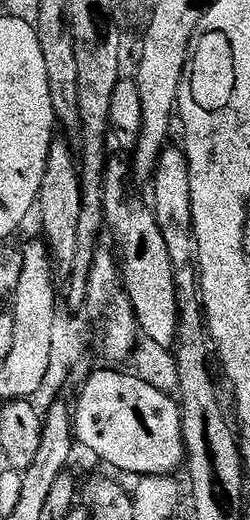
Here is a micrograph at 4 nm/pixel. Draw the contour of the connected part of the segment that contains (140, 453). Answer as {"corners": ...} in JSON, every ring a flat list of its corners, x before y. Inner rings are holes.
{"corners":[[96,371,84,383,80,396,74,402,75,438,98,453,105,464,117,467,128,475,147,477,149,475,171,476,185,466,184,416,179,402,173,396,154,389,139,379,135,373,123,375,120,371]]}

